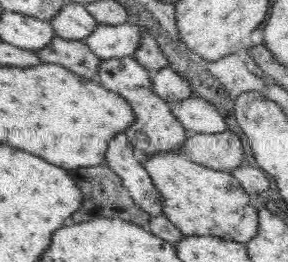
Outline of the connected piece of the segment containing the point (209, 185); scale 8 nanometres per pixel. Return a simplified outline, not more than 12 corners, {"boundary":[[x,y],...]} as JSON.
{"boundary":[[140,156],[183,235],[246,245],[258,210],[228,171]]}

